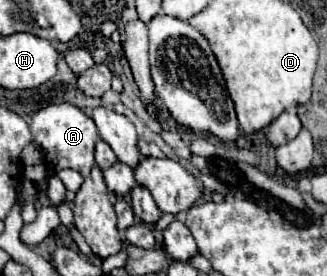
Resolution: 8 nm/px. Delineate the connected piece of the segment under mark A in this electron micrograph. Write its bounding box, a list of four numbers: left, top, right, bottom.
[31,103,99,175]

